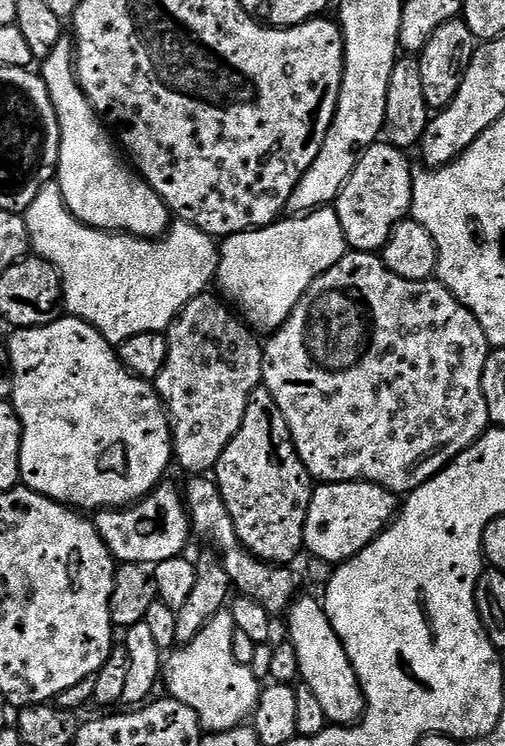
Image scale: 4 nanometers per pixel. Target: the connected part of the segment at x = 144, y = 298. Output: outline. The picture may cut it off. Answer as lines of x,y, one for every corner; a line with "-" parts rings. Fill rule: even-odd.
53,182
44,184
42,190
38,190
38,198
34,198
34,202
30,202
30,206
22,213
26,222
26,230
28,231
28,243
31,251
40,259
53,264
58,270
60,280
64,283
64,306
67,315
77,316
79,320
84,320
90,326
94,326
102,334
102,338
106,338
114,346
119,346
122,342
126,342
126,338
134,338
134,334
150,334
151,332
167,333
168,329
179,316
180,311
188,305
198,295
209,291
208,283
216,280
216,270
220,267
220,253
218,244
213,237
207,236
202,230
198,230
192,224
176,222
169,227
168,231
159,238
137,238
127,234
118,232
103,232
101,228
92,228
89,224
84,224
76,217
66,206
66,202
62,198
62,190
59,183

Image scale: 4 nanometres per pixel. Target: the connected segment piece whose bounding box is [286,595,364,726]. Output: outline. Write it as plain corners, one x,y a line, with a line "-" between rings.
301,595
293,600
286,613
288,619
287,639
298,654
299,679
318,698
326,718
336,726
351,726
364,715
364,691
358,682
358,674
326,614
323,603
312,596

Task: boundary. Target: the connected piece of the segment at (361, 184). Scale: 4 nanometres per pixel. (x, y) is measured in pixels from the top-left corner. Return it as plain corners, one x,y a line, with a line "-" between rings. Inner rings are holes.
387,142
371,144
369,148
359,153
354,170
350,178
342,186
336,198
334,210
338,214
338,222
342,222
342,234
348,243
349,249
357,252
379,253
386,246
390,234
401,224
409,219
412,211
412,178
414,168
408,165
408,160
401,149

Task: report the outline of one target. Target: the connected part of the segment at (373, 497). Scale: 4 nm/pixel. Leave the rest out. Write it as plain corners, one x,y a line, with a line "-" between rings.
368,480
317,483
312,489
310,510
306,514
304,527
304,548
307,555
317,556
333,566
339,566
351,556
358,555
375,536
379,536
392,523
397,512
397,493
371,484

